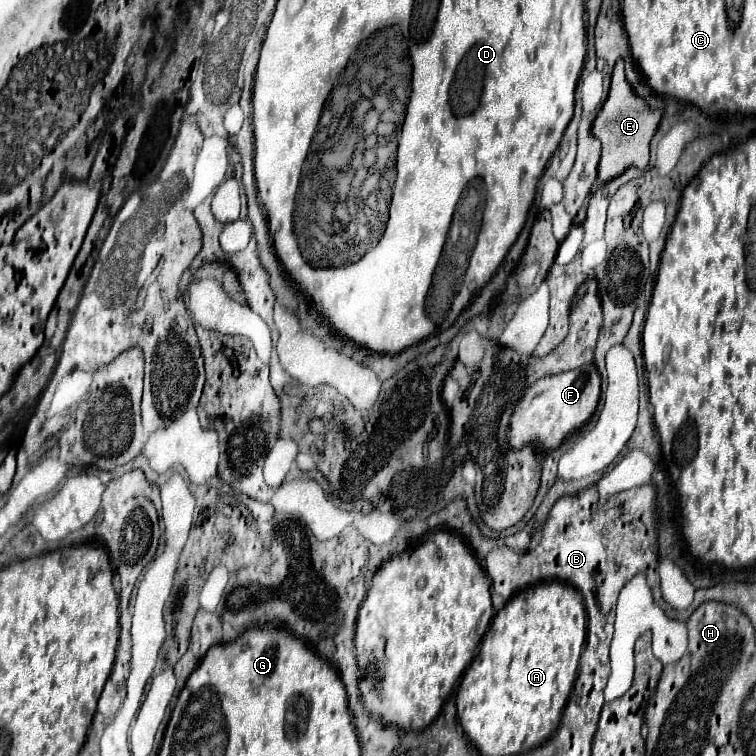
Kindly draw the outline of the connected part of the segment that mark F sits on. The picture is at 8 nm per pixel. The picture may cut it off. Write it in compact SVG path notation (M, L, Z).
M593 363L577 367L557 377L539 379L539 383L527 387L521 403L511 419L509 443L511 447L523 447L527 443L537 445L543 451L557 449L561 441L579 429L595 411L601 393L601 377Z

